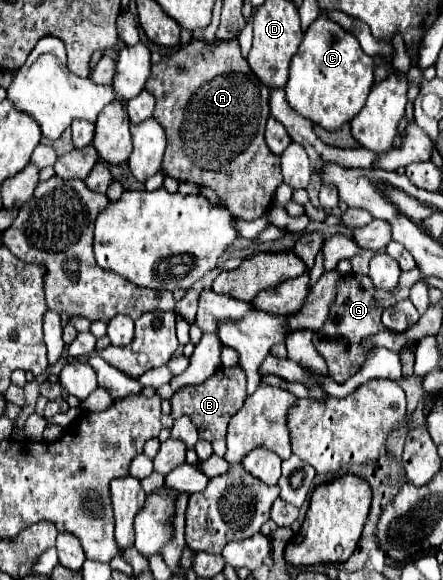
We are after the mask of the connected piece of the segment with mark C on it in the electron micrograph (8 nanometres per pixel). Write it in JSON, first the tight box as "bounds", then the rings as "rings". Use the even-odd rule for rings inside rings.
{"bounds":[284,16,374,130],"rings":[[[318,16],[312,22],[312,26],[306,30],[298,52],[290,62],[290,78],[284,92],[286,92],[288,104],[298,114],[312,120],[314,124],[320,124],[326,130],[338,130],[344,122],[350,122],[358,114],[358,110],[362,110],[366,96],[372,88],[372,82],[374,82],[374,60],[368,54],[364,54],[354,34],[346,32],[340,24],[328,20],[326,16]]]}

